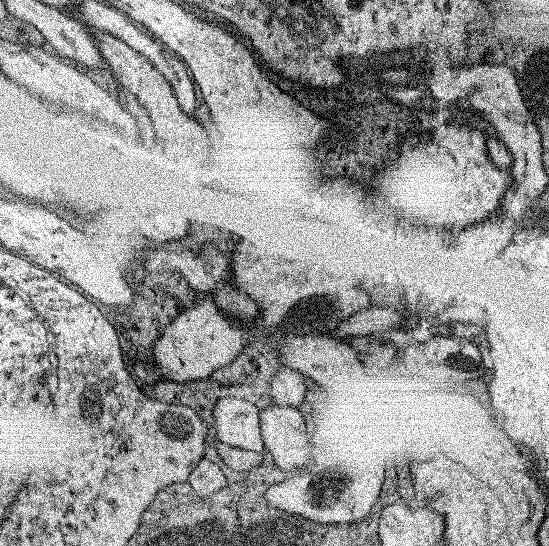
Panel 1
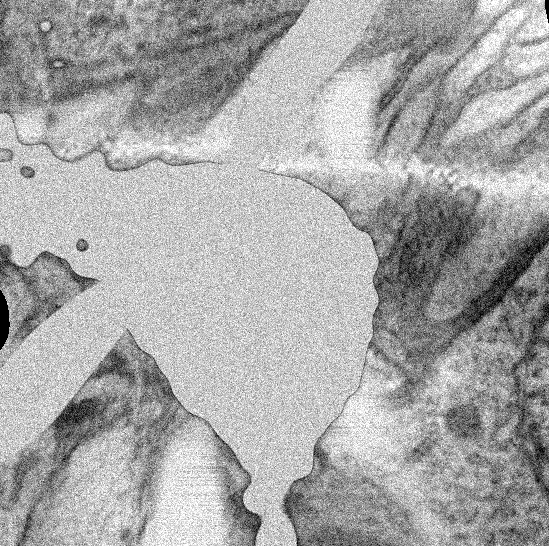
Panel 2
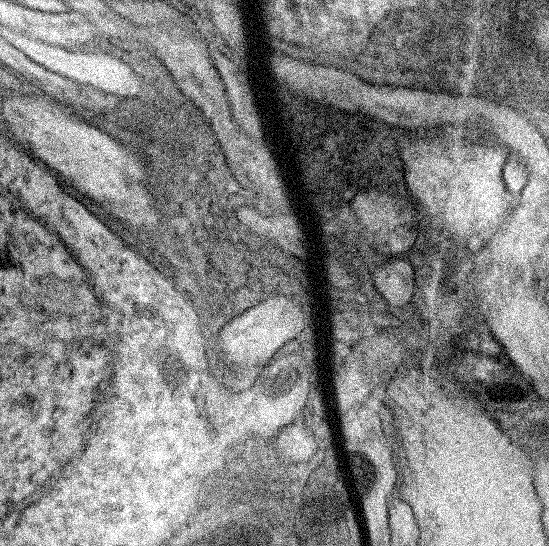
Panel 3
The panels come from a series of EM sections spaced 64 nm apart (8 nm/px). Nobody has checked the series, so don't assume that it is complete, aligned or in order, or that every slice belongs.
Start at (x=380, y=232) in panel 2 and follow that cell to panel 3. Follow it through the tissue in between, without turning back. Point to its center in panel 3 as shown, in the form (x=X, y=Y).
(x=284, y=230)

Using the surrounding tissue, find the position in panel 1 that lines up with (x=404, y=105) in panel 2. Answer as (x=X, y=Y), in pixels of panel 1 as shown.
(x=134, y=47)

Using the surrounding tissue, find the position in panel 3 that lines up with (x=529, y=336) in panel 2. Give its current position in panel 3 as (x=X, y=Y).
(x=98, y=277)

